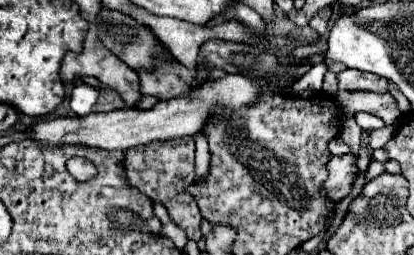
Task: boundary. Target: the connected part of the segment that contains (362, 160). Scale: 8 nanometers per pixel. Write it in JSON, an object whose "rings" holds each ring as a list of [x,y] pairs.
{"rings":[[[362,143],[359,150],[357,167],[359,169],[359,185],[363,185],[363,173],[367,171],[371,162],[369,147],[367,144]]]}

